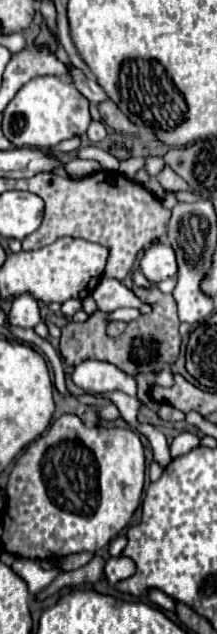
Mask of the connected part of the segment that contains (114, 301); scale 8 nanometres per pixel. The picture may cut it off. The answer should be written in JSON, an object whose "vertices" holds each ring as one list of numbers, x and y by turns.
{"vertices":[[103,277,101,283,95,287,95,291,91,293,91,297,95,299,97,307,105,313,115,311,119,307,136,308,142,314,146,314,146,309,151,309,151,306,142,304,141,299,129,289,125,287,121,281,117,279,107,279]]}

